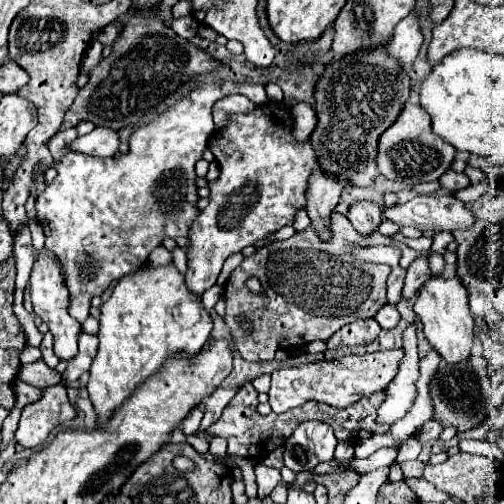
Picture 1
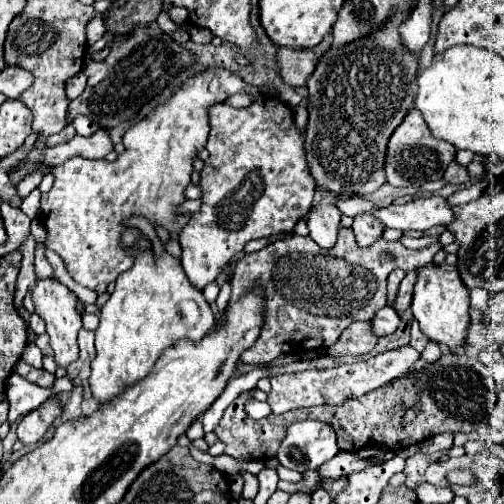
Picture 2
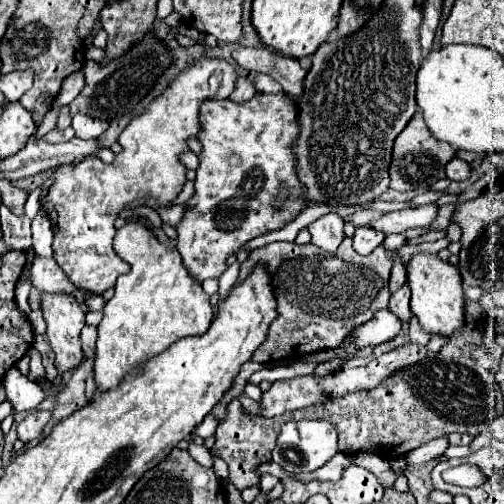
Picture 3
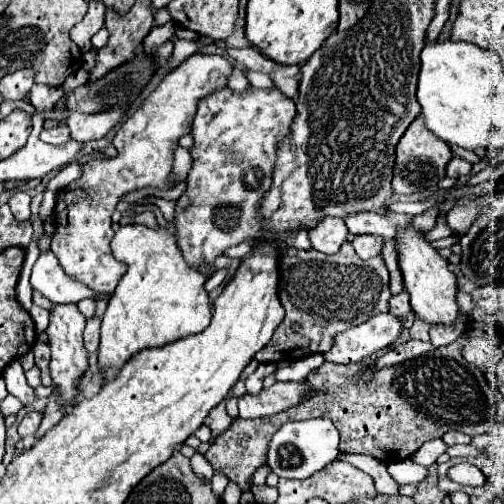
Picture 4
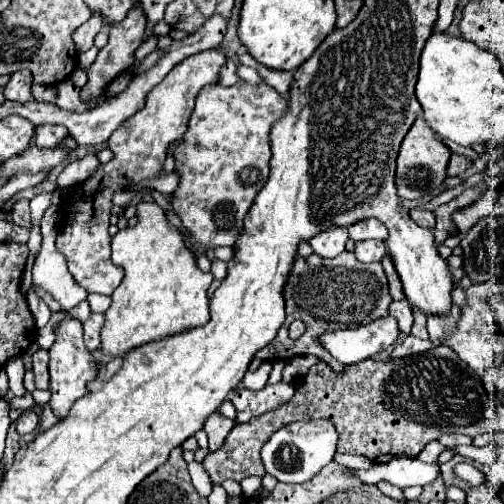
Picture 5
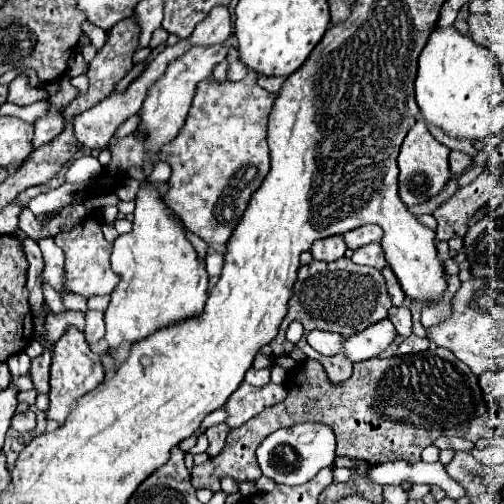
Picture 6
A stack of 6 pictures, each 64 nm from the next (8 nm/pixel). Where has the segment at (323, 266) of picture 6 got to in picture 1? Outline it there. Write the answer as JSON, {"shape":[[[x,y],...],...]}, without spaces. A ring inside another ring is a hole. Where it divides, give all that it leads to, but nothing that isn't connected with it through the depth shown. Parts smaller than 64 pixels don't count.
{"shape":[[[340,212],[330,214],[328,240],[322,240],[310,224],[306,230],[296,232],[288,240],[274,240],[270,246],[256,250],[244,258],[244,262],[230,274],[224,284],[224,322],[244,360],[274,360],[274,354],[280,348],[302,348],[312,340],[328,340],[338,328],[360,318],[372,318],[386,304],[386,278],[392,268],[388,264],[366,264],[354,260],[344,252],[346,244],[350,242],[360,246],[396,246],[402,252],[402,268],[408,268],[412,260],[422,254],[414,252],[402,242],[382,236],[378,230],[370,236],[362,236]],[[250,276],[256,276],[262,282],[264,294],[252,294],[246,290],[244,282]],[[246,320],[250,330],[240,328],[246,324]]]}

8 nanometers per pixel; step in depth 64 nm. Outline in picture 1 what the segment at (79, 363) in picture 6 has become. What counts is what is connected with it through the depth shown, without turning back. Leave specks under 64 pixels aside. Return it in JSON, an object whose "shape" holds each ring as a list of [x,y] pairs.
{"shape":[[[46,246],[36,254],[36,262],[34,262],[32,276],[30,276],[30,294],[32,294],[34,312],[48,324],[48,328],[54,336],[54,352],[58,354],[58,358],[70,360],[72,356],[76,356],[80,324],[68,316],[68,288],[62,280],[56,254],[52,254],[52,250],[48,250]]]}

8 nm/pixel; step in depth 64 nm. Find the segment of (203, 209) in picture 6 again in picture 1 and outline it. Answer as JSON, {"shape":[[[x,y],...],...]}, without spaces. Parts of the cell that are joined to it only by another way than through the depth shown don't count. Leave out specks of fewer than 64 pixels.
{"shape":[[[266,104],[258,106],[250,114],[232,116],[232,122],[224,126],[222,130],[216,130],[210,138],[208,148],[216,156],[216,162],[220,166],[220,176],[210,186],[210,206],[200,212],[200,216],[192,224],[190,248],[188,248],[188,272],[186,272],[186,288],[202,296],[208,288],[216,284],[216,278],[222,270],[224,260],[240,252],[242,248],[266,238],[268,234],[280,230],[286,224],[294,222],[294,214],[298,208],[306,206],[304,192],[308,186],[308,176],[312,168],[316,166],[316,156],[312,146],[306,142],[296,142],[292,138],[292,118],[290,112],[280,108],[278,104]]]}

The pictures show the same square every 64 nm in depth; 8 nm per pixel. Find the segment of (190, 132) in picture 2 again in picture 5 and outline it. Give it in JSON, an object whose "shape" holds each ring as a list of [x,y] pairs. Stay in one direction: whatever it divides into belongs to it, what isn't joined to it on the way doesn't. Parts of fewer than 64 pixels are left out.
{"shape":[[[206,50],[182,60],[176,68],[168,72],[168,76],[156,84],[148,96],[142,110],[130,116],[108,140],[108,148],[114,152],[114,158],[106,164],[100,164],[82,184],[78,184],[66,198],[64,210],[66,216],[58,228],[56,248],[66,258],[68,270],[74,280],[84,286],[88,292],[112,294],[116,286],[124,278],[124,270],[114,266],[110,260],[110,210],[112,196],[134,184],[144,180],[152,180],[162,176],[164,160],[168,154],[168,146],[184,136],[188,128],[188,120],[194,112],[194,102],[200,90],[208,84],[218,84],[220,70],[226,64],[226,58],[220,50]]]}

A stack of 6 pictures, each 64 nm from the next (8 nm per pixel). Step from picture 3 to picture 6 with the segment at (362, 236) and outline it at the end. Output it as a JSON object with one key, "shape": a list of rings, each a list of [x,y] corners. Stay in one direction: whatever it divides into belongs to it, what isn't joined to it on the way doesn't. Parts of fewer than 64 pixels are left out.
{"shape":[[[372,242],[372,244],[366,244],[366,246],[358,248],[358,250],[352,254],[352,260],[354,260],[356,264],[374,266],[374,268],[378,268],[378,270],[382,270],[384,264],[386,264],[384,250],[382,250],[380,242]]]}

